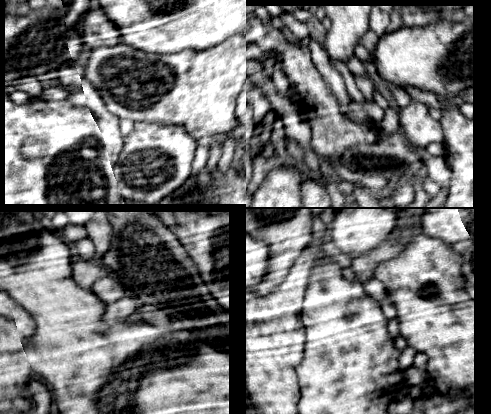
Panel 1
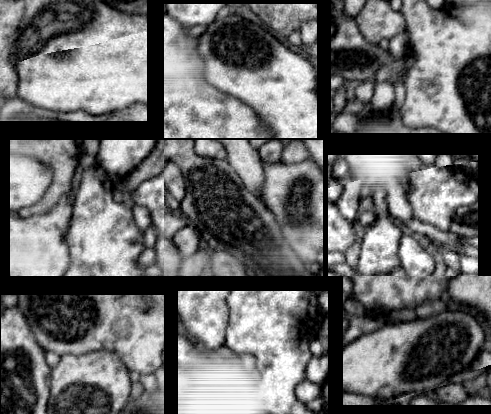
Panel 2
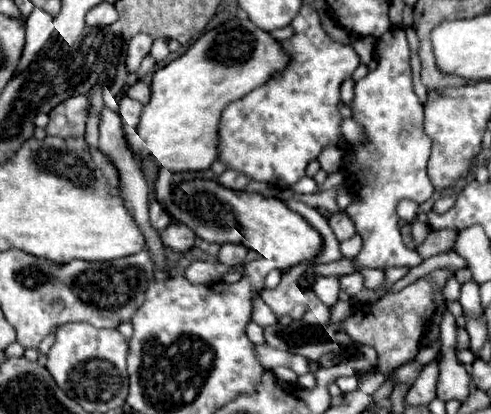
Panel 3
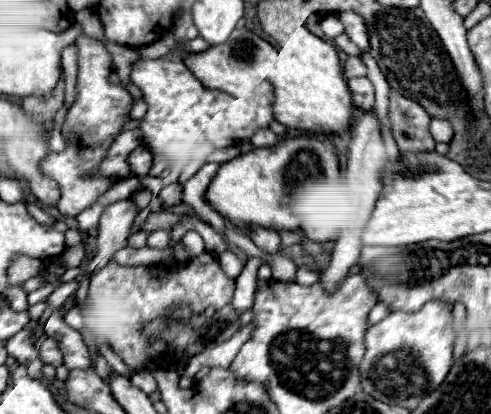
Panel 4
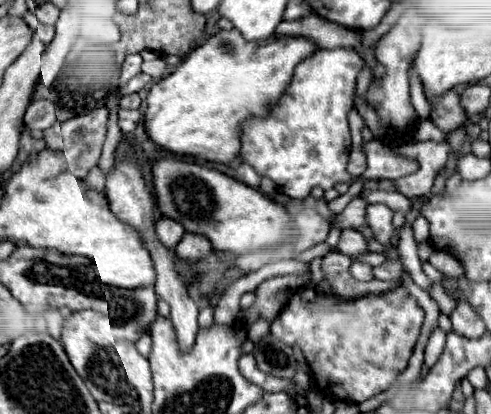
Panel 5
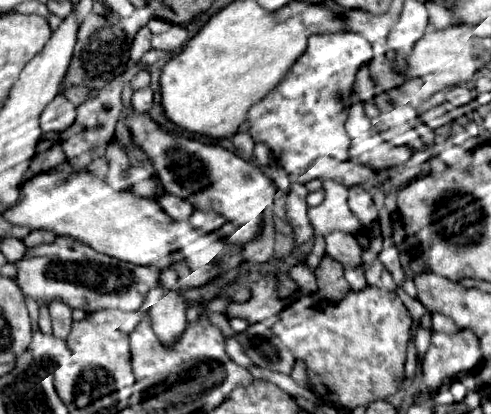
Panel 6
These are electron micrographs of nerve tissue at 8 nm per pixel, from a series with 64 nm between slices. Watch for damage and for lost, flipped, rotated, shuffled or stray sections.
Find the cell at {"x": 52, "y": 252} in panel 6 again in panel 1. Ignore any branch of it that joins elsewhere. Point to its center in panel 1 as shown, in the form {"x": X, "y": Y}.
{"x": 167, "y": 89}

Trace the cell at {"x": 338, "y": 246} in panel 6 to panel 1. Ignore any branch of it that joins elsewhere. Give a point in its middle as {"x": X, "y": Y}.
{"x": 379, "y": 19}

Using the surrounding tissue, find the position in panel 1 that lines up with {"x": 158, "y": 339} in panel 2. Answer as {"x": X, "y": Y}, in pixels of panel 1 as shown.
{"x": 233, "y": 97}

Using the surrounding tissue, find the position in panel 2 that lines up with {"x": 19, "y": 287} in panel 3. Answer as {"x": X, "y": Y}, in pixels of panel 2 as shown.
{"x": 156, "y": 311}

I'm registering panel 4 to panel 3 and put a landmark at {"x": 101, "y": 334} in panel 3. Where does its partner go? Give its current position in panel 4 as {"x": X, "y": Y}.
{"x": 402, "y": 325}

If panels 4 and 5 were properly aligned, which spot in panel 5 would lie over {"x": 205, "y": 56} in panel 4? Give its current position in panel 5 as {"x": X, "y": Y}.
{"x": 275, "y": 48}

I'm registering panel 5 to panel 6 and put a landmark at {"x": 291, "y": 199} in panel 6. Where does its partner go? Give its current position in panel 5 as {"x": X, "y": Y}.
{"x": 310, "y": 207}

